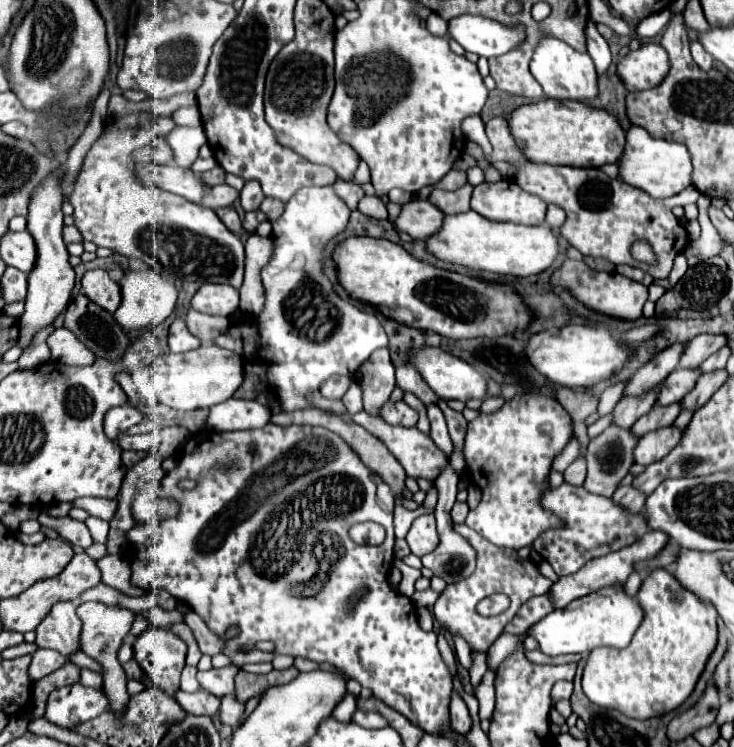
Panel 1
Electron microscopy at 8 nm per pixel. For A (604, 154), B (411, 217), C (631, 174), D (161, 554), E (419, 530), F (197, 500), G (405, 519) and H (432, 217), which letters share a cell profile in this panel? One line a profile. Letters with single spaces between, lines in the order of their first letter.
A
B H
C
D F
E
G

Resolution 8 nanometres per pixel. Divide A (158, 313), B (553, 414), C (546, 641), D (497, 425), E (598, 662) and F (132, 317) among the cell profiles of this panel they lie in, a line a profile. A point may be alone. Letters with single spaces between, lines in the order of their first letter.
A F
B D
C
E

